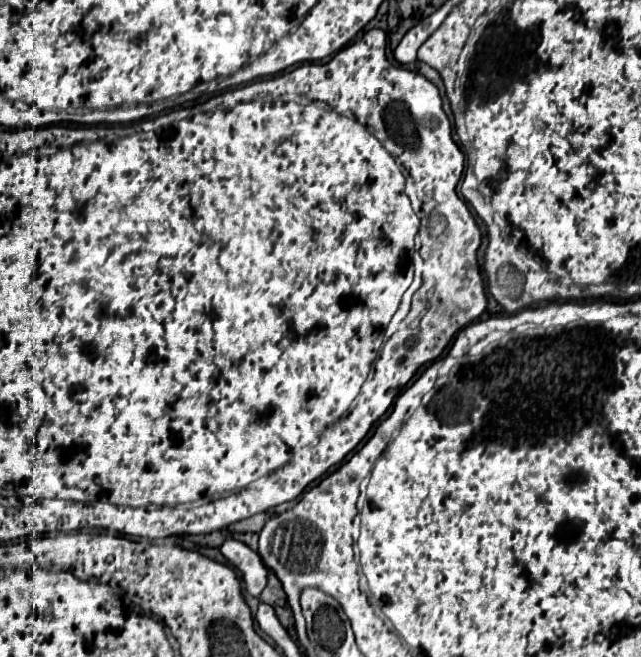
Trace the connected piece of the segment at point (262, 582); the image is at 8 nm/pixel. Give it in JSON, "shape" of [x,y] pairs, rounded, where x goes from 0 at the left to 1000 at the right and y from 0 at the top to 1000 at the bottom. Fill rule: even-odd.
{"shape":[[[354,820],[345,830],[345,842],[367,866],[373,866],[373,872],[379,872],[379,887],[385,903],[404,909],[410,893],[417,890],[417,863],[410,860],[407,848],[382,826],[367,820]]]}

